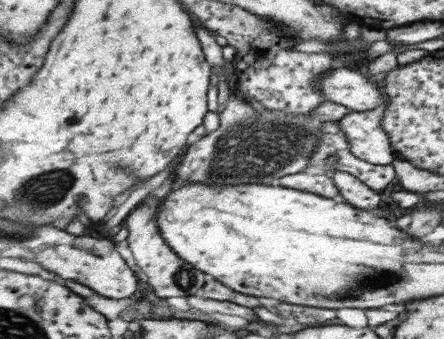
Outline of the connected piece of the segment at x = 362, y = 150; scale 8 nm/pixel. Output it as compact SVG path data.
M380 104L368 111L351 110L338 120L349 152L372 165L388 165L396 158L388 136L380 129L383 111L384 107Z

